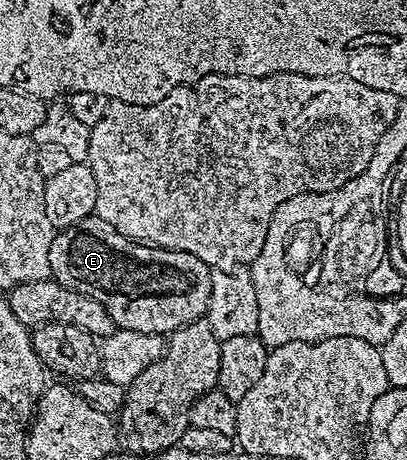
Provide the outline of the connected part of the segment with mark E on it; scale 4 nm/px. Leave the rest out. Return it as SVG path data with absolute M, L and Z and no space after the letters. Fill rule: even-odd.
M95 214L75 222L69 228L62 228L54 235L51 242L52 279L79 294L87 294L100 302L107 314L117 323L120 330L131 330L148 336L164 337L182 328L193 320L200 320L207 310L211 292L209 265L204 264L195 254L172 252L169 248L155 248L151 244L138 244L129 240L111 222L103 222Z

